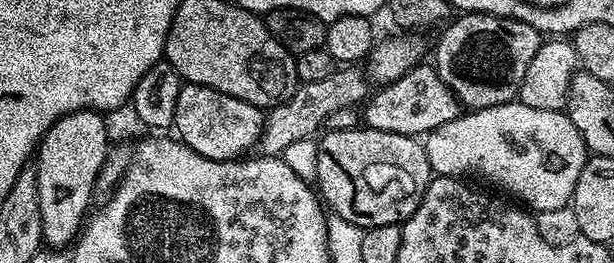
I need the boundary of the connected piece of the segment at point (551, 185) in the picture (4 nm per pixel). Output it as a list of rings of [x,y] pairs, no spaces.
[[[509,102],[483,110],[459,113],[456,120],[425,135],[424,145],[428,164],[435,175],[483,178],[484,181],[507,190],[511,199],[534,212],[571,205],[574,185],[588,157],[584,140],[580,132],[576,132],[576,124],[572,124],[565,112],[528,108]]]

